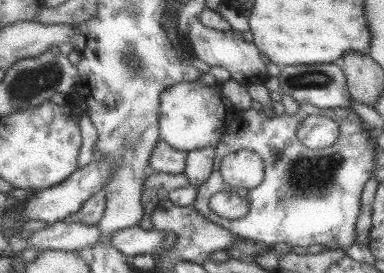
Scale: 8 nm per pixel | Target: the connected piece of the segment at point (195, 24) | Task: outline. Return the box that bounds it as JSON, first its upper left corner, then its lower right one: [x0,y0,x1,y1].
[186,17,267,87]

